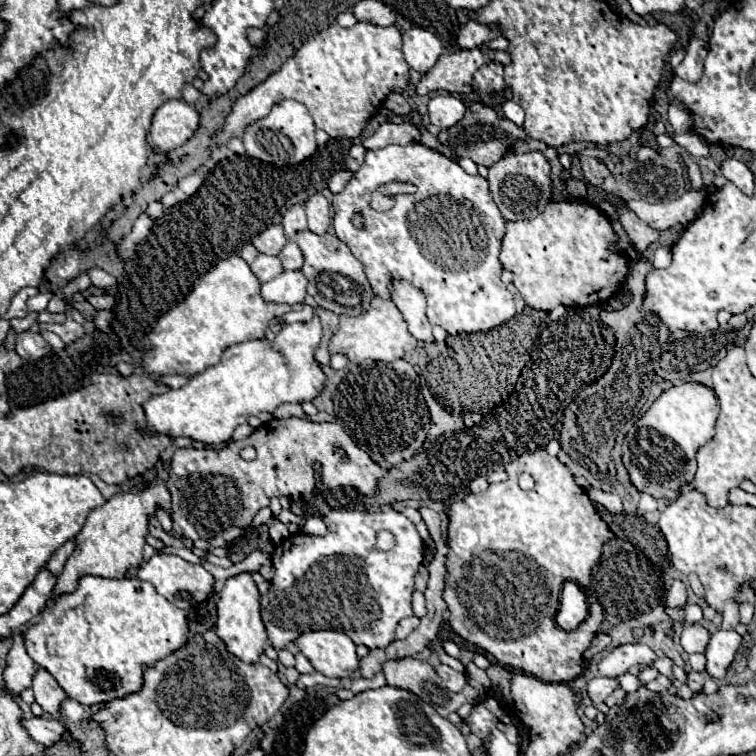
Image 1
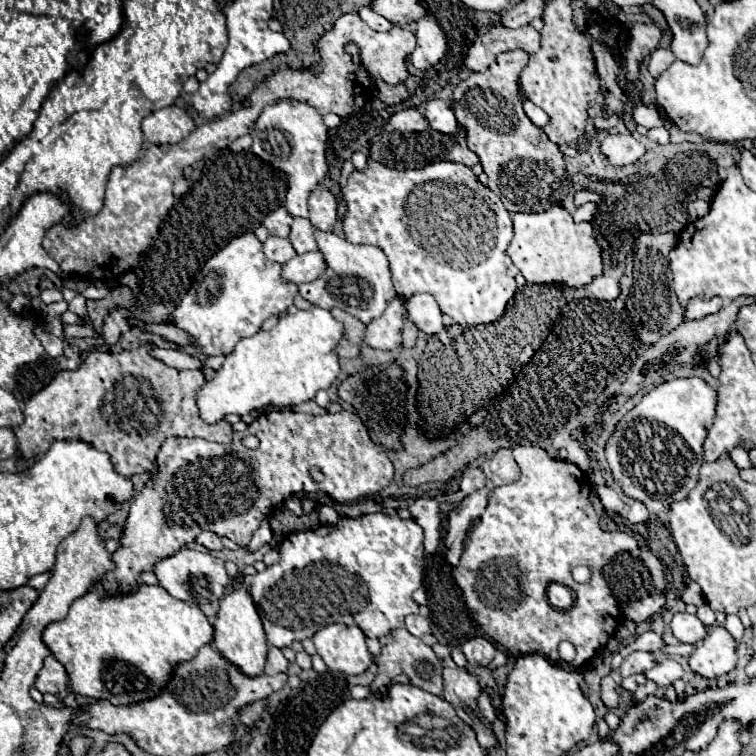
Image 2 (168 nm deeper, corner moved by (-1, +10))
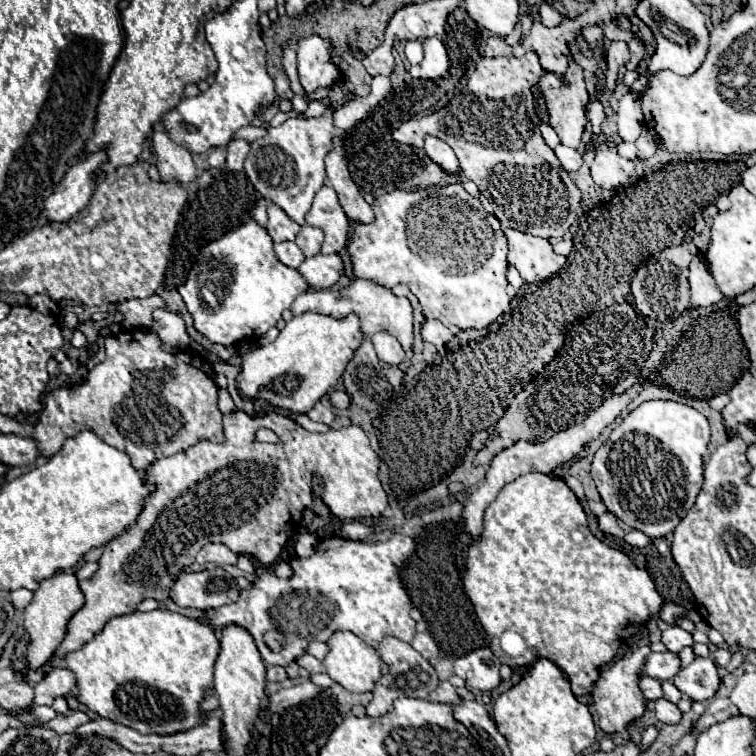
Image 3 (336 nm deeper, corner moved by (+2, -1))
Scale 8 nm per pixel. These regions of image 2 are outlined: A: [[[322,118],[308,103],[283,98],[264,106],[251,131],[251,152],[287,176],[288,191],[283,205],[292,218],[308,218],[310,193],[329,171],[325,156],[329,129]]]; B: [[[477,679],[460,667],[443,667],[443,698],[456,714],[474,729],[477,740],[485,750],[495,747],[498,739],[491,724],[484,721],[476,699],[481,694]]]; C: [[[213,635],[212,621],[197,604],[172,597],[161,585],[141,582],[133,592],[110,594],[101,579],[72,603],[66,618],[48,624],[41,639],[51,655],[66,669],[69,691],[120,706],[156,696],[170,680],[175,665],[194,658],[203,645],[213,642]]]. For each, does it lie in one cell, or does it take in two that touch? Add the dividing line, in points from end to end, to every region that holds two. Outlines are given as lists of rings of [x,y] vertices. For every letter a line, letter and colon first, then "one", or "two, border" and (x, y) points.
A: one
B: one
C: one

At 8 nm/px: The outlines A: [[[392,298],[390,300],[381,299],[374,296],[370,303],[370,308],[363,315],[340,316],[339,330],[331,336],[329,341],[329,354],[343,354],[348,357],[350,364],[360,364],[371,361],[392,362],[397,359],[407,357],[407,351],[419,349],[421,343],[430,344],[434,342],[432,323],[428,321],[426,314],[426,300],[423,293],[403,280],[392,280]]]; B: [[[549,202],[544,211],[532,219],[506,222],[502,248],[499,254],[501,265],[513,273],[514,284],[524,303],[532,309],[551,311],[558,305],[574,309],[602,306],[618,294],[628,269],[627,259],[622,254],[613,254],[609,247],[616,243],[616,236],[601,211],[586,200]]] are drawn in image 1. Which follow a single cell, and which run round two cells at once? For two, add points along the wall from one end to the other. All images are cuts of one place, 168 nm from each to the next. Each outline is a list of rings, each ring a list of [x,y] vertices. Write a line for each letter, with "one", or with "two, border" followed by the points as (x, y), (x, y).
A: two, border (390, 299), (403, 317), (407, 330), (420, 343)
B: one

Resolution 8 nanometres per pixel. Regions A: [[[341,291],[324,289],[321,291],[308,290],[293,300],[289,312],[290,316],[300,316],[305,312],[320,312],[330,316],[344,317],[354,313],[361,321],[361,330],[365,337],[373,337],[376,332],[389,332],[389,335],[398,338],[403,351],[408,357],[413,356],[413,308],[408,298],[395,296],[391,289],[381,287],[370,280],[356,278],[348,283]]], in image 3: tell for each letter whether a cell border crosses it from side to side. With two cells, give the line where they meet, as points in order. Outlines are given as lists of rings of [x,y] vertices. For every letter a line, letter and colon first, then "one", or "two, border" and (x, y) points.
A: one

